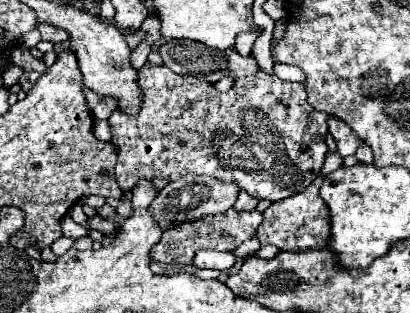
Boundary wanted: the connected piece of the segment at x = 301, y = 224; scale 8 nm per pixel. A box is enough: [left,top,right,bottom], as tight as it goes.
[256,180,332,252]

